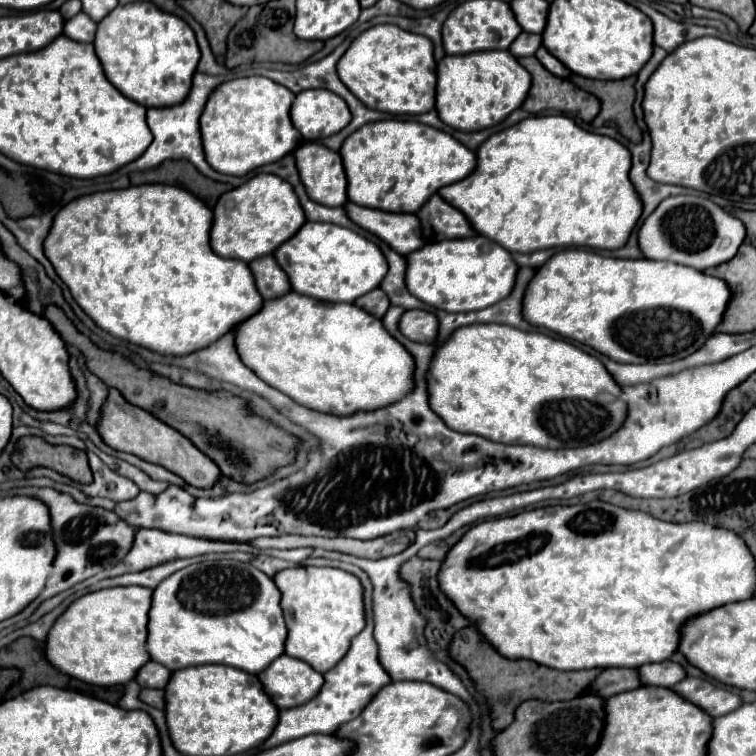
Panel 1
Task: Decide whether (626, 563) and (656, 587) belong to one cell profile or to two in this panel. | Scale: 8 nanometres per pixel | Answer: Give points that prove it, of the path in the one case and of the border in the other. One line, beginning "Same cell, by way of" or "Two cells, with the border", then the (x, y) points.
Same cell, by way of (648, 571)

